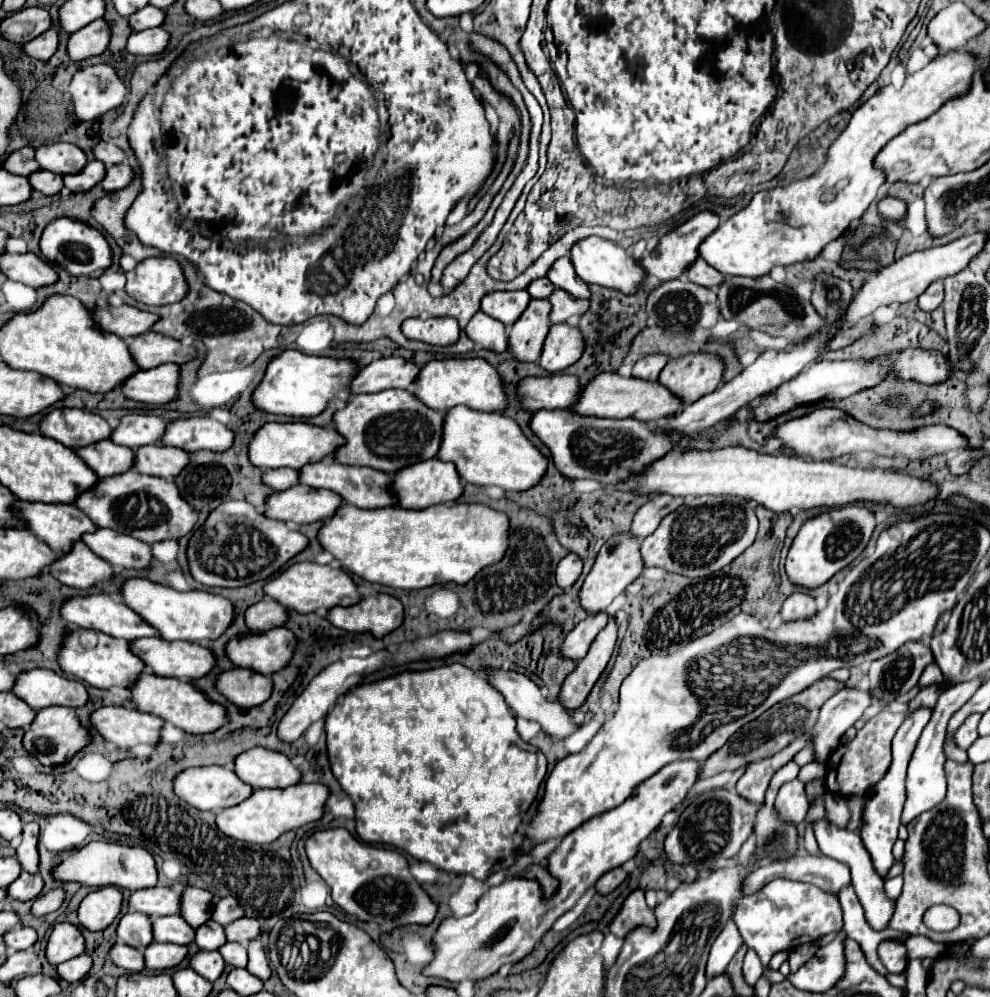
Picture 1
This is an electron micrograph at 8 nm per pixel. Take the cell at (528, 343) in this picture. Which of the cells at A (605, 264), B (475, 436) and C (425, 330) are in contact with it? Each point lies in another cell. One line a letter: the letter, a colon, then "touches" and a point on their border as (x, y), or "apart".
A: apart
B: apart
C: apart

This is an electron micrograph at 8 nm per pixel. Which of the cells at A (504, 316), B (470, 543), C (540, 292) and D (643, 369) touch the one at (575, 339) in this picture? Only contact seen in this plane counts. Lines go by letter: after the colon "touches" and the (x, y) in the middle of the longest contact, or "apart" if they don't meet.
A: apart
B: apart
C: apart
D: apart

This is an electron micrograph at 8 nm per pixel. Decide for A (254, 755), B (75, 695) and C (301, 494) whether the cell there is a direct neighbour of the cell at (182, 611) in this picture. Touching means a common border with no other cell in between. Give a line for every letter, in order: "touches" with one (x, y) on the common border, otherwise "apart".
A: apart
B: apart
C: apart

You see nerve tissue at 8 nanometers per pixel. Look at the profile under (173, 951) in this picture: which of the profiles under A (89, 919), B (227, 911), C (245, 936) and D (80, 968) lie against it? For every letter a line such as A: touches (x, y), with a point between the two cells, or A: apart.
A: apart
B: apart
C: apart
D: apart

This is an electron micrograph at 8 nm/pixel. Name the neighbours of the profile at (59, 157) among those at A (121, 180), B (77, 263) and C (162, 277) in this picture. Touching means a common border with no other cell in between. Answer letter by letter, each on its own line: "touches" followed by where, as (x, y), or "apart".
A: apart
B: apart
C: apart

